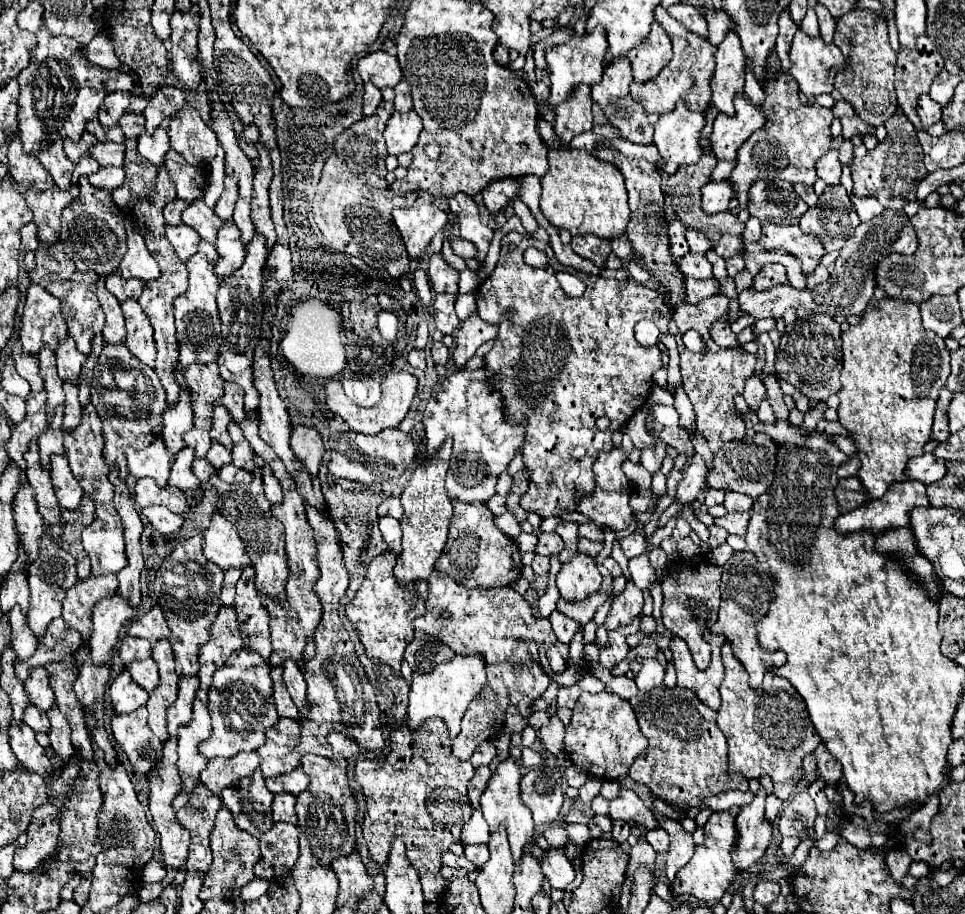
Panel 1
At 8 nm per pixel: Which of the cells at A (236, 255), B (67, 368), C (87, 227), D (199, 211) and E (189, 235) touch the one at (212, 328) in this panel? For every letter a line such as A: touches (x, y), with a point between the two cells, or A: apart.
A: touches (217, 263)
B: apart
C: apart
D: touches (207, 241)
E: touches (195, 253)

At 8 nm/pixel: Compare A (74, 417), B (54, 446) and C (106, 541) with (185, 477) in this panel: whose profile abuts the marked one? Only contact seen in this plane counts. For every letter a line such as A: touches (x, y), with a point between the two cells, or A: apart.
A: apart
B: apart
C: apart

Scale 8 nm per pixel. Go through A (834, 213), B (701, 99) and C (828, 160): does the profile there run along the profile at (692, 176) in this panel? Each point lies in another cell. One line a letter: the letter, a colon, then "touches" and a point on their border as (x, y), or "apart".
A: apart
B: apart
C: apart

